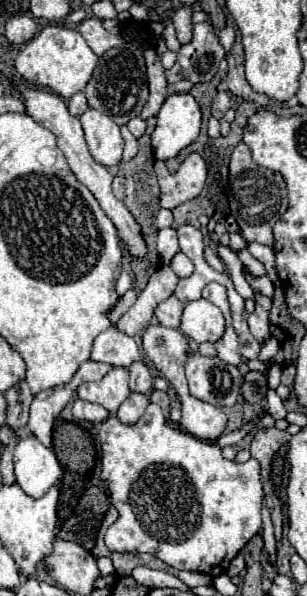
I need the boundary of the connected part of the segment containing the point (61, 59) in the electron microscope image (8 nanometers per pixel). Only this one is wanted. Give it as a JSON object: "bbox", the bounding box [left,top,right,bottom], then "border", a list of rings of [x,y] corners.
{"bbox":[16,25,98,99],"border":[[[48,25],[20,49],[16,57],[16,71],[30,85],[50,89],[52,93],[70,99],[74,93],[84,91],[96,63],[98,57],[78,31],[68,29],[64,25]]]}

